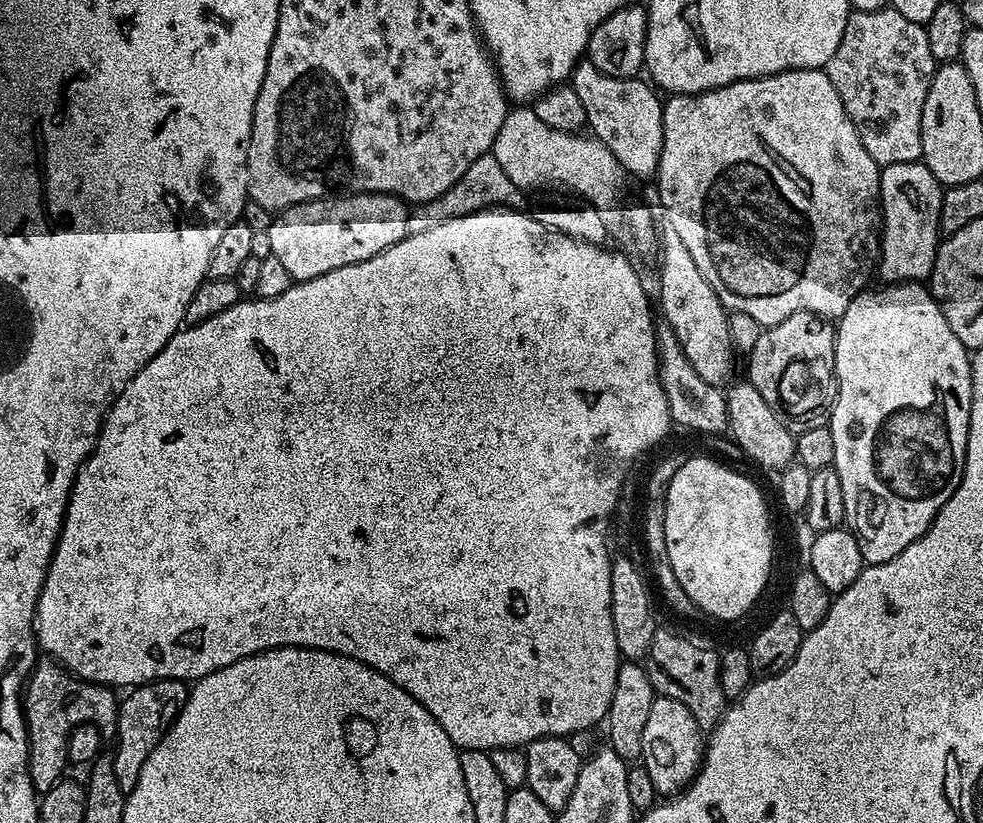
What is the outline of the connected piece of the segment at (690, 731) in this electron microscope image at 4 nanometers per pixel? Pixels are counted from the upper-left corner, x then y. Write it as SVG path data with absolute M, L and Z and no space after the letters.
M657 695L650 706L650 718L646 718L646 730L642 730L642 763L661 797L668 798L683 792L700 771L706 747L705 737L700 735L699 722L682 702Z

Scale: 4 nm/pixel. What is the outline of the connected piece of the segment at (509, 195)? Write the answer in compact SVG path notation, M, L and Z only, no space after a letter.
M491 154L470 162L470 170L446 190L446 194L438 194L425 204L417 204L408 214L408 234L423 234L434 226L442 226L442 222L450 222L452 218L462 218L466 214L481 212L483 208L518 208L523 209L525 193L510 180L502 170L501 163Z

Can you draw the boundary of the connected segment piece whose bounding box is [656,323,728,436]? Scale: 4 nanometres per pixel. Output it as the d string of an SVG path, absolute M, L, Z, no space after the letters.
M661 323L656 328L656 346L660 357L660 384L664 388L673 421L692 432L705 432L708 436L716 436L719 432L727 433L727 395L710 382L706 382L706 378L702 378L698 370L694 370L690 358L686 358L682 346L678 346L678 338L668 324Z

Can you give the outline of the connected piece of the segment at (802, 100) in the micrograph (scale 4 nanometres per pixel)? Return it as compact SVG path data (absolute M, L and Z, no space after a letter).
M799 68L798 70L789 70L788 72L779 72L773 76L756 76L752 80L739 80L733 84L727 84L721 88L715 88L709 92L690 92L687 94L672 94L663 101L664 113L662 114L662 154L656 167L654 183L660 191L660 204L664 207L664 212L668 215L666 220L667 227L672 228L678 233L678 238L686 245L686 250L690 250L690 258L694 258L698 270L702 273L702 278L710 282L710 286L718 294L718 298L724 303L725 308L733 312L750 314L754 322L758 322L761 329L772 328L778 322L790 318L790 314L799 312L813 312L815 316L825 318L838 318L850 306L850 302L859 293L869 287L868 279L874 276L878 268L880 259L880 234L882 231L882 213L880 211L880 169L881 165L866 154L866 146L862 146L862 138L858 138L858 130L854 122L850 122L850 114L846 114L846 106L842 106L842 98L838 98L838 90L834 90L834 82L830 82L827 71L819 68Z

